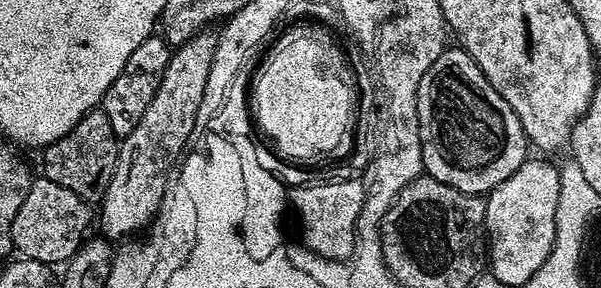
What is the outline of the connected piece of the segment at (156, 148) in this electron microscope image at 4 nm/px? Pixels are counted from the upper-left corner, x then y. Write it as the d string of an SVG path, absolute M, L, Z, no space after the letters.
M204 31L178 46L172 52L169 67L165 67L165 75L161 78L161 87L157 87L157 95L153 95L153 103L149 103L145 115L141 115L141 123L137 123L137 127L133 127L133 131L129 131L129 135L120 140L113 179L109 179L109 187L98 206L99 213L97 209L97 225L99 221L104 238L127 237L138 229L146 230L155 220L167 190L167 178L179 164L197 123L197 111L201 111L201 99L205 99L205 83L209 83L209 71L213 67L213 55L218 42L219 38L214 32L211 34L211 31Z

